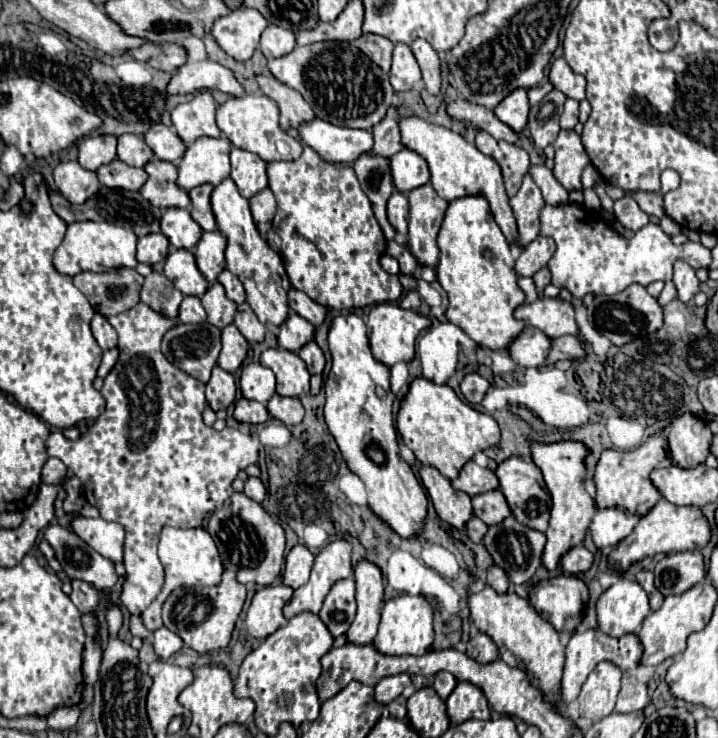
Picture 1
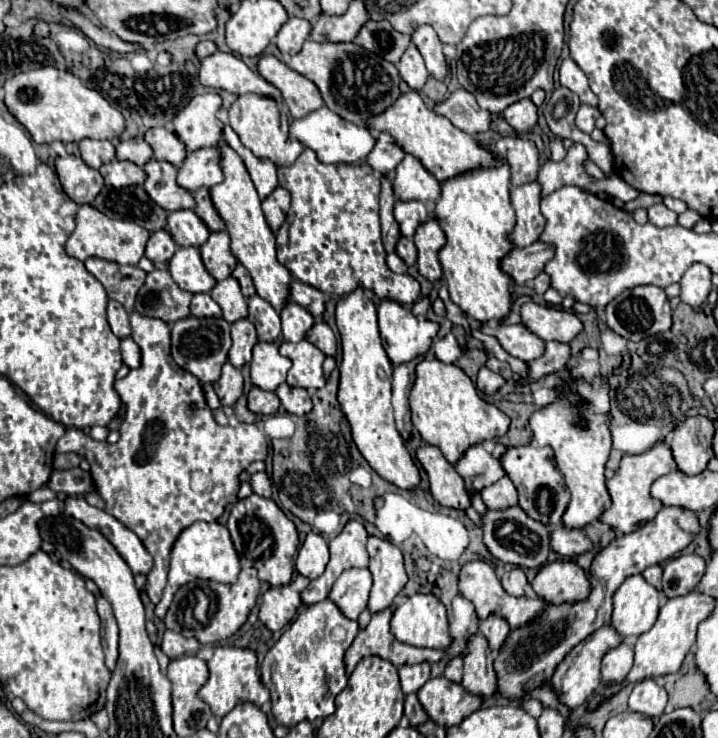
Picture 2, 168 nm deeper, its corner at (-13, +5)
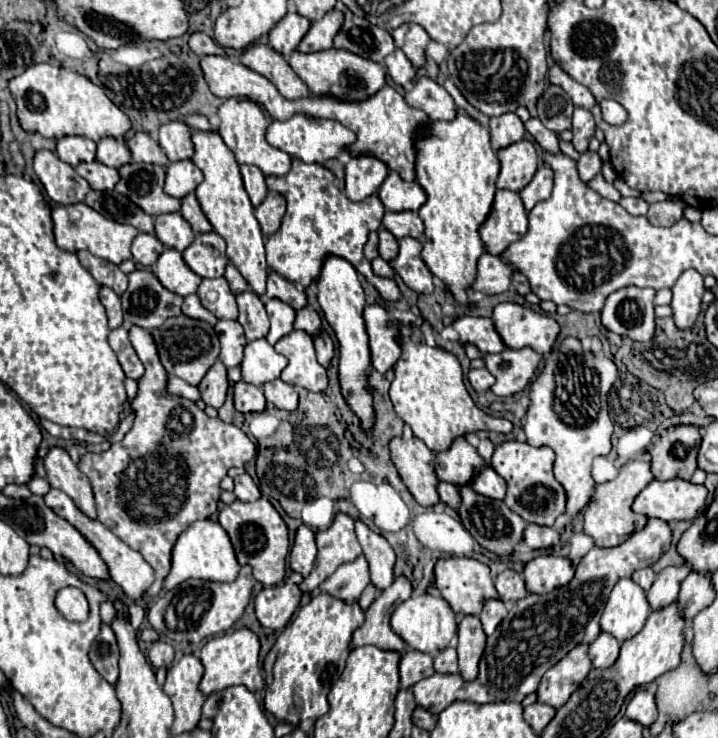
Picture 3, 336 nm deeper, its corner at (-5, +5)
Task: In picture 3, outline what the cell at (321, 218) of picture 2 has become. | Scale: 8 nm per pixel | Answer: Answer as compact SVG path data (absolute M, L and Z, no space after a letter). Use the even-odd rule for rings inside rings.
M297 158L293 160L289 174L267 178L267 188L279 192L287 200L287 214L281 222L281 228L265 240L269 268L291 282L309 286L319 278L325 256L335 254L349 260L355 270L361 272L379 290L385 300L397 300L397 284L389 278L377 278L371 270L371 262L363 256L367 234L381 228L385 206L381 204L377 194L373 194L373 198L367 198L365 202L349 202L349 198L345 198L345 194L335 186L333 180L335 176L327 168L319 164L305 164Z

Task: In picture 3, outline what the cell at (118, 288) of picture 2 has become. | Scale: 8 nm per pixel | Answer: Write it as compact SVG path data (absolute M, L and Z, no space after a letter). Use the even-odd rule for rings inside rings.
M79 250L77 256L79 256L79 262L83 264L83 268L87 268L101 286L113 288L119 296L127 290L127 276L119 270L119 266L115 266L103 258L97 258L97 256L89 254L87 250Z

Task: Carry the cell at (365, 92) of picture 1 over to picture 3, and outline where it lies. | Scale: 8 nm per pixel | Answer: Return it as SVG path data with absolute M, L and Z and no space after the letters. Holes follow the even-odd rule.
M321 50L321 52L293 52L289 58L289 66L295 70L295 74L307 84L309 92L313 96L319 94L331 94L335 98L347 100L347 102L357 102L373 96L385 86L385 70L373 60L361 58L357 54L351 54L347 50Z

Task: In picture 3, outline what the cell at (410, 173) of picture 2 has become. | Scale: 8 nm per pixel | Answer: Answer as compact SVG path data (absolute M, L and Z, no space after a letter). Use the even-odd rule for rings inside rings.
M389 172L385 182L381 184L379 198L389 212L419 210L427 200L425 190L417 182L405 182L399 174L393 172Z

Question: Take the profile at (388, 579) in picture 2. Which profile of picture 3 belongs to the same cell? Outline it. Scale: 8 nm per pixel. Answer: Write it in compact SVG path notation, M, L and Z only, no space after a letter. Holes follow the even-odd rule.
M359 518L355 520L355 532L359 538L359 544L363 548L363 554L369 562L369 572L371 572L371 582L379 588L385 590L393 582L393 564L395 564L395 552L391 544L377 532L373 532L365 522Z

